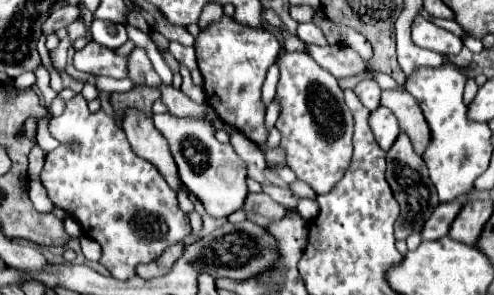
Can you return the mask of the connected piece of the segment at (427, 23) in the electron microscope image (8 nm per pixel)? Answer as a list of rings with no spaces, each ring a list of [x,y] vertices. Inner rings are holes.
[[[417,16],[413,20],[413,34],[411,34],[413,42],[417,42],[417,46],[439,52],[439,54],[459,54],[463,48],[461,38],[457,38],[455,34],[451,34],[445,28],[439,28],[437,24],[433,24],[431,20]]]

